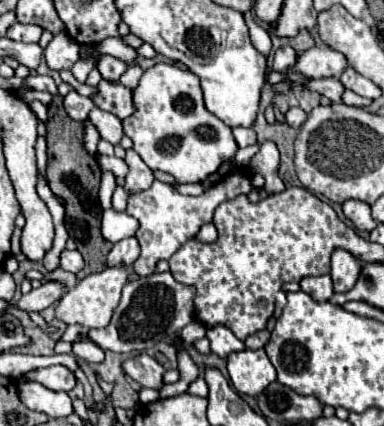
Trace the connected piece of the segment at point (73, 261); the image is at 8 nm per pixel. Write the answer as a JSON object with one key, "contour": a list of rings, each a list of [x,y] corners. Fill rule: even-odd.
{"contour":[[[64,250],[60,254],[60,268],[66,272],[78,274],[84,268],[84,260],[82,260],[80,252],[78,250]]]}

